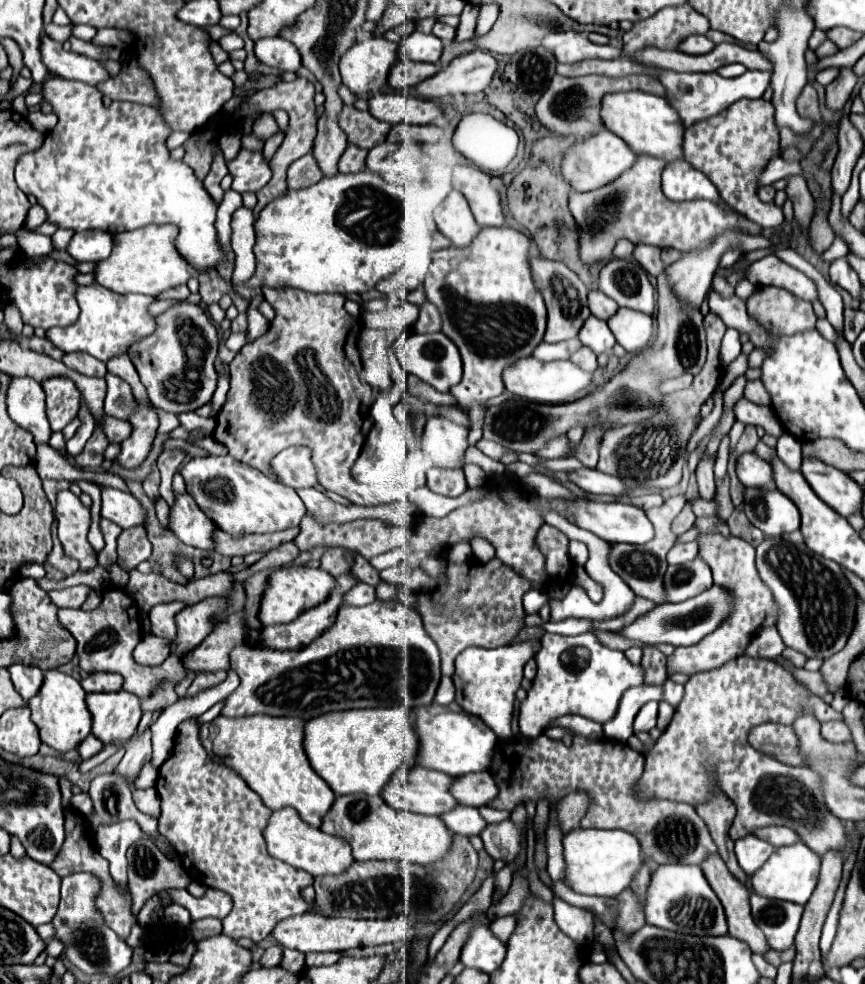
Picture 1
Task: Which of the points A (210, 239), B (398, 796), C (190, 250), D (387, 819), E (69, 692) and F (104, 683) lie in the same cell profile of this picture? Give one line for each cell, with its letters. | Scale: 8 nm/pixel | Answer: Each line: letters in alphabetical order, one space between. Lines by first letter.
A C
B
D
E
F

